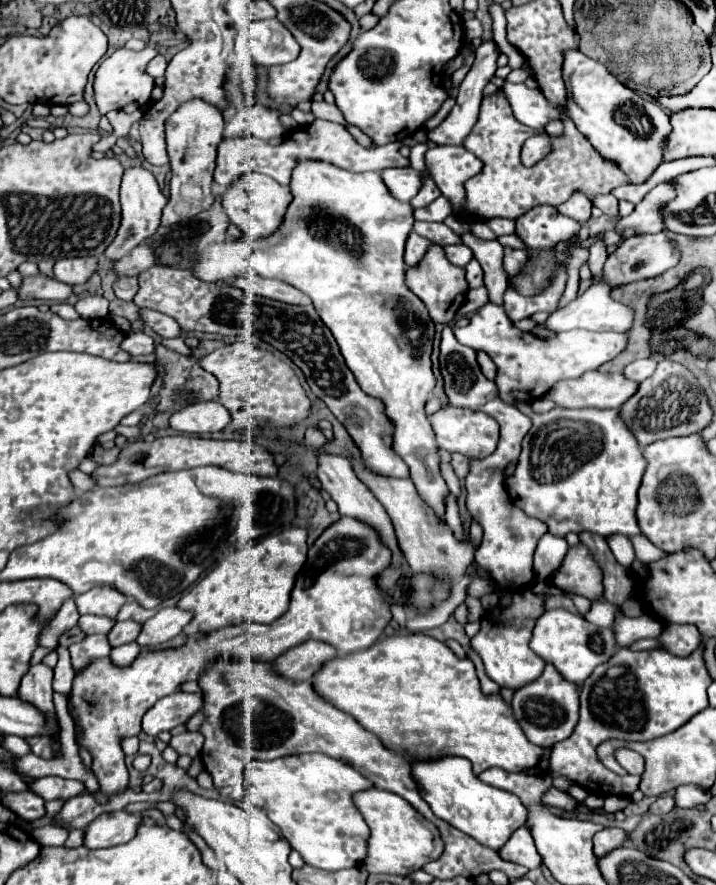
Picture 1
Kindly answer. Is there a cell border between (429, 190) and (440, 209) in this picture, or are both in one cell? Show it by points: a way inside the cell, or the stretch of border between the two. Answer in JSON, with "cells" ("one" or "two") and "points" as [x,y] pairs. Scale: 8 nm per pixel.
{"cells":"two","points":[[415,210],[431,206],[431,204],[436,199],[438,199],[438,197],[442,196]]}

